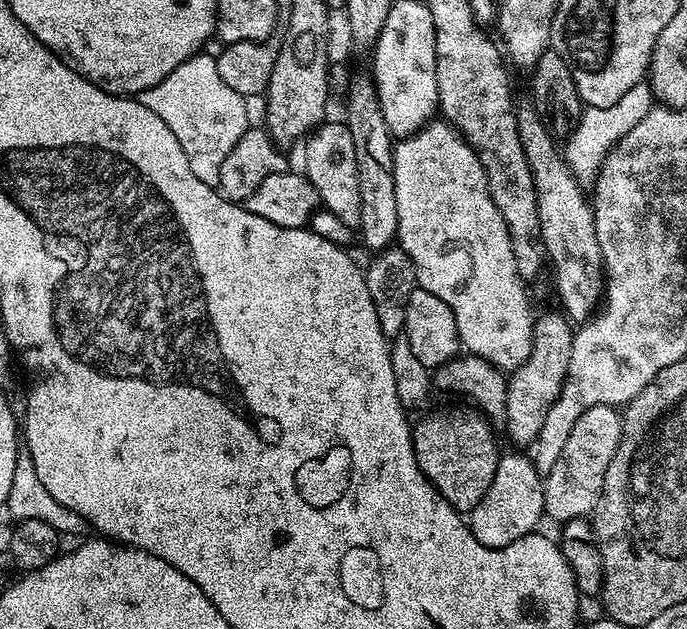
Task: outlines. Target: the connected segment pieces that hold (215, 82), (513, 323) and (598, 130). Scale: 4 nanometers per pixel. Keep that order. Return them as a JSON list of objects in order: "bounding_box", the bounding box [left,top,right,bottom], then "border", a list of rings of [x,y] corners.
[{"bounding_box":[138,54,250,187],"border":[[[197,54],[191,56],[178,70],[170,70],[158,86],[150,86],[138,94],[138,99],[146,110],[154,110],[158,118],[174,131],[178,144],[186,152],[190,168],[202,182],[212,187],[218,186],[226,155],[250,126],[248,120],[249,101],[238,90],[230,90],[218,74],[216,56]]]},{"bounding_box":[392,118,534,374],"border":[[[436,118],[393,147],[392,173],[394,198],[398,198],[398,244],[414,266],[417,285],[438,294],[454,310],[461,345],[471,355],[480,356],[505,374],[515,372],[530,358],[534,311],[524,293],[525,281],[516,269],[508,227],[490,198],[486,170],[478,154],[451,124]]]},{"bounding_box":[562,82,653,186],"border":[[[641,82],[630,90],[626,90],[626,94],[622,94],[622,98],[618,98],[618,102],[614,102],[614,106],[591,109],[590,114],[596,119],[596,124],[577,122],[571,136],[567,137],[562,151],[570,170],[581,185],[588,186],[595,181],[600,174],[600,167],[606,154],[627,132],[634,130],[634,126],[638,126],[638,122],[642,122],[642,118],[646,118],[646,114],[653,107],[652,89],[647,83]]]}]

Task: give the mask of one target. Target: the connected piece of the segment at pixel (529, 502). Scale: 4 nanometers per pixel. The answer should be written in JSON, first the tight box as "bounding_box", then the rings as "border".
{"bounding_box":[470,450,545,548],"border":[[[520,450],[505,451],[494,470],[494,482],[490,482],[490,490],[474,506],[470,513],[470,527],[474,538],[487,548],[510,546],[523,536],[531,536],[537,531],[540,519],[545,519],[544,482],[542,474],[532,465],[531,455]]]}

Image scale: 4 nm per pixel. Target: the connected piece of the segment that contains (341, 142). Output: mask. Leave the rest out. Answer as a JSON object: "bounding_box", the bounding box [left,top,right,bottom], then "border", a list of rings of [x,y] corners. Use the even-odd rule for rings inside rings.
{"bounding_box":[303,122,362,229],"border":[[[325,122],[315,129],[303,141],[304,168],[303,175],[318,190],[320,203],[330,213],[336,215],[341,222],[352,229],[359,229],[362,218],[362,198],[358,194],[358,158],[354,154],[354,138],[350,138],[350,130],[344,122],[331,124]]]}

